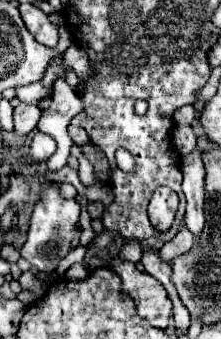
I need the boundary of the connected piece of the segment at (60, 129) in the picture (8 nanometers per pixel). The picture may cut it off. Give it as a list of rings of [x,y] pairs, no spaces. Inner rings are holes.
[[[59,78],[54,87],[52,101],[42,110],[37,129],[41,133],[51,135],[57,141],[57,153],[47,161],[49,171],[59,171],[67,165],[67,157],[71,153],[73,141],[68,135],[67,128],[73,117],[83,110],[84,104],[74,93],[66,80]]]

